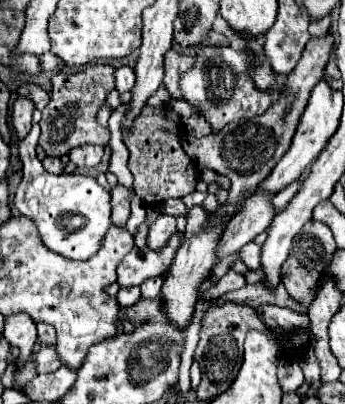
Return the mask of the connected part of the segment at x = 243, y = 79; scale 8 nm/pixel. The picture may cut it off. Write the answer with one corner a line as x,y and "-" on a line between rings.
202,46
194,56
194,68
182,74
180,80
182,100
192,104
200,116
204,116
212,128
212,134
220,132
226,124
240,118
254,118
268,110
272,104
272,94
254,88
248,74
246,52
234,50
230,46

